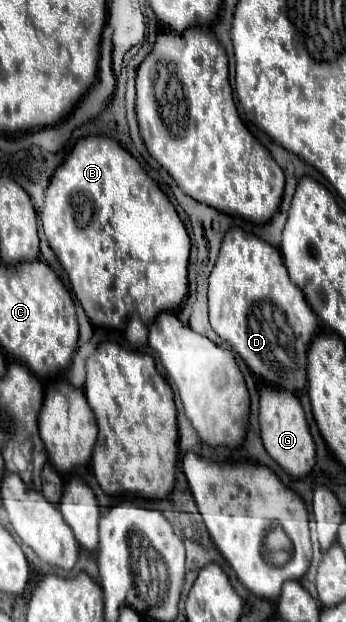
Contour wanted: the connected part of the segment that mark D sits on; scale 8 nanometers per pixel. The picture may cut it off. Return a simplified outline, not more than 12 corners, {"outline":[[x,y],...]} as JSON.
{"outline":[[230,228],[212,330],[256,376],[306,386],[318,316],[280,250]]}

